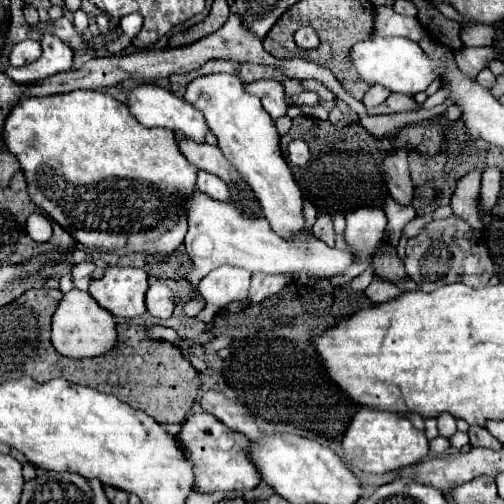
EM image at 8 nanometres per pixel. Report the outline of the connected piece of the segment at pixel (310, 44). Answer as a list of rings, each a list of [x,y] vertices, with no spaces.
[[[297,32],[295,34],[295,44],[301,48],[315,48],[315,44],[319,46],[319,38],[315,32]]]

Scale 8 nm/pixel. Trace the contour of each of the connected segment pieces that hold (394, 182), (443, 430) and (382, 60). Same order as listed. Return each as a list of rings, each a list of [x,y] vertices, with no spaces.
[[[407,148],[393,150],[389,156],[385,156],[383,172],[385,172],[385,182],[391,196],[399,204],[411,204],[415,190],[409,174],[409,164],[407,164]]]
[[[441,414],[437,418],[437,426],[439,426],[439,434],[445,438],[449,438],[457,432],[457,424],[455,424],[455,418],[451,414]]]
[[[371,36],[369,40],[363,40],[353,46],[353,64],[355,70],[361,74],[363,80],[371,84],[381,84],[389,88],[391,92],[401,92],[413,96],[415,92],[427,90],[427,86],[443,74],[443,56],[451,56],[453,60],[453,50],[445,46],[437,46],[433,54],[425,54],[423,48],[407,38],[381,38],[381,36]]]

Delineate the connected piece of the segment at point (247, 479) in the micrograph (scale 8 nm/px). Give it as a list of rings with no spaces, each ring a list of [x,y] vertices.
[[[193,414],[189,422],[185,422],[183,430],[179,432],[179,442],[187,454],[187,458],[195,466],[195,490],[199,492],[247,492],[259,486],[261,476],[249,456],[251,440],[227,428],[221,420],[211,414]]]

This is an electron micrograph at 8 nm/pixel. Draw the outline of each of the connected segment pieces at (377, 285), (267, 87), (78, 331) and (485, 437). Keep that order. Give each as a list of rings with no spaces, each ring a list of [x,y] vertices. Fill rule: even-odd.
[[[373,278],[373,282],[367,286],[365,294],[371,298],[371,302],[375,304],[381,304],[381,302],[387,302],[395,296],[399,296],[399,288],[387,280],[381,280],[381,278]]]
[[[257,80],[255,84],[247,84],[245,90],[249,94],[255,94],[261,98],[263,108],[269,112],[269,116],[273,120],[285,116],[287,112],[287,104],[285,104],[285,94],[283,94],[283,86],[277,80]]]
[[[71,290],[63,296],[59,308],[53,314],[53,346],[59,354],[69,358],[95,358],[117,348],[117,322],[103,310],[87,292]]]
[[[471,426],[469,428],[469,444],[471,446],[481,446],[481,448],[491,448],[491,450],[499,450],[503,448],[503,444],[489,434],[487,428],[481,428],[481,426]]]

